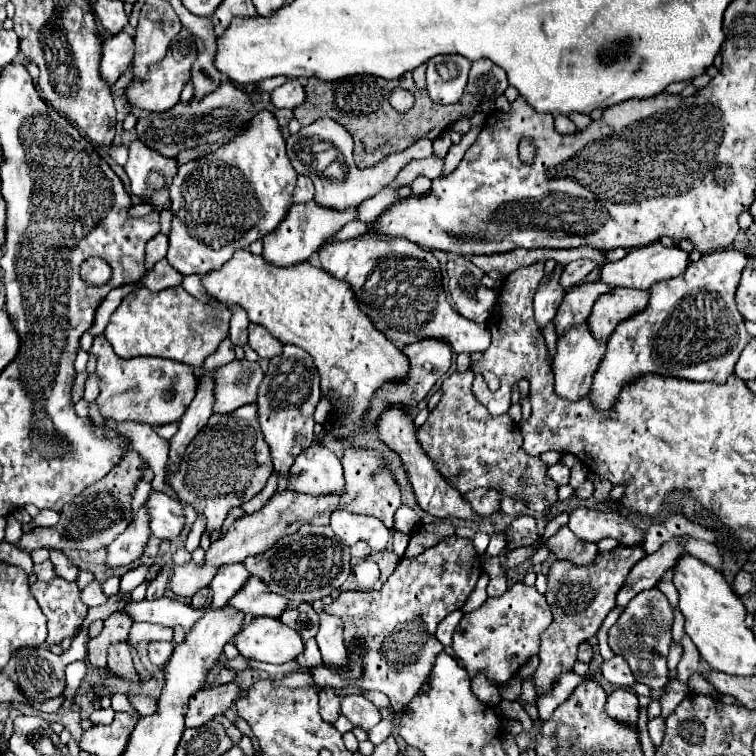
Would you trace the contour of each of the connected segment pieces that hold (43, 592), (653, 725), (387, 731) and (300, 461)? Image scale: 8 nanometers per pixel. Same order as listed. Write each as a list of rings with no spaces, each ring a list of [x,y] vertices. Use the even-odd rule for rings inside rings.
[[[54,578],[52,582],[34,582],[30,592],[48,618],[46,644],[54,646],[58,644],[58,638],[74,638],[86,618],[86,606],[80,602],[78,584]]]
[[[662,716],[648,720],[648,734],[650,734],[654,746],[658,746],[662,742],[662,736],[664,736],[664,718]]]
[[[380,720],[380,722],[368,732],[368,738],[370,738],[374,744],[380,744],[380,742],[384,742],[390,734],[392,734],[392,722],[390,722],[390,720]]]
[[[314,444],[304,450],[286,474],[288,490],[324,496],[324,494],[344,494],[344,470],[340,460],[324,446]]]

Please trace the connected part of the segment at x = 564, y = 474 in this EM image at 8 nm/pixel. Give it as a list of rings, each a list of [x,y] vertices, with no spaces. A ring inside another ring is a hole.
[[[562,464],[550,466],[546,474],[548,474],[548,478],[554,480],[556,484],[568,484],[568,480],[570,480],[570,470],[568,470],[566,466],[562,466]]]

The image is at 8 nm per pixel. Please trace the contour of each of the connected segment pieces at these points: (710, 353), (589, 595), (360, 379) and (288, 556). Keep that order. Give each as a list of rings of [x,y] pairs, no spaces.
[[[734,248],[712,252],[698,262],[690,262],[680,276],[652,284],[646,308],[620,322],[608,338],[606,354],[588,392],[594,410],[598,414],[610,412],[620,392],[650,372],[692,382],[726,382],[742,348],[752,338],[734,304],[734,292],[746,262],[748,256]]]
[[[640,546],[634,548],[616,548],[604,554],[598,554],[594,564],[588,568],[578,568],[568,562],[554,562],[550,566],[548,574],[548,590],[546,600],[552,608],[552,624],[542,634],[542,646],[540,646],[540,666],[536,668],[536,690],[538,694],[550,690],[554,680],[560,672],[572,670],[576,664],[576,650],[578,646],[588,640],[590,636],[596,636],[602,620],[606,614],[614,608],[616,590],[624,584],[624,578],[628,576],[630,568],[644,558],[644,550]]]
[[[238,250],[220,270],[206,274],[202,282],[218,302],[240,304],[250,322],[266,326],[282,344],[298,346],[312,356],[322,378],[322,394],[336,402],[330,416],[334,438],[354,436],[364,426],[376,392],[384,384],[402,382],[408,376],[408,358],[360,312],[352,288],[310,262],[278,268],[268,266],[248,250]]]
[[[304,524],[294,534],[280,538],[272,548],[244,560],[246,570],[268,584],[268,588],[290,600],[292,606],[300,602],[314,602],[328,596],[350,574],[350,548],[332,534],[330,526]]]

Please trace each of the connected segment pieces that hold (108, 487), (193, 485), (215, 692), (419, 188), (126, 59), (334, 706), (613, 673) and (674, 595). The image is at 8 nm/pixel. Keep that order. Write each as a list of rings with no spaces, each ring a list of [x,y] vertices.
[[[126,452],[122,460],[104,476],[100,482],[88,486],[80,498],[74,498],[70,506],[64,506],[62,518],[52,528],[34,528],[30,534],[24,534],[22,540],[16,544],[26,552],[32,552],[36,548],[56,548],[68,554],[70,550],[100,550],[106,548],[114,538],[118,538],[128,522],[130,522],[130,502],[136,488],[136,480],[142,478],[142,464],[144,460],[140,454]]]
[[[246,404],[232,414],[212,414],[208,424],[186,446],[178,472],[168,474],[168,486],[182,504],[190,504],[206,518],[206,532],[214,534],[232,508],[254,498],[274,472],[270,446],[262,436],[256,404]]]
[[[228,682],[228,684],[206,688],[194,694],[188,702],[185,716],[186,728],[198,728],[210,722],[214,716],[224,714],[228,706],[234,702],[234,698],[238,696],[238,688],[240,686],[236,682]]]
[[[420,176],[416,178],[411,184],[412,194],[416,196],[422,196],[430,192],[432,182],[430,179]]]
[[[120,32],[104,40],[102,62],[100,62],[100,72],[104,74],[104,80],[114,84],[128,70],[132,56],[134,56],[134,38],[130,34]]]
[[[322,688],[320,690],[320,716],[324,722],[334,724],[336,718],[340,716],[340,698],[332,688]]]
[[[614,656],[612,660],[602,664],[602,676],[618,688],[632,688],[636,684],[636,678],[634,678],[628,662],[620,656]]]
[[[660,580],[656,587],[668,598],[671,606],[675,608],[678,604],[679,594],[673,583]]]

